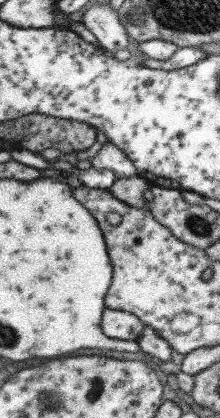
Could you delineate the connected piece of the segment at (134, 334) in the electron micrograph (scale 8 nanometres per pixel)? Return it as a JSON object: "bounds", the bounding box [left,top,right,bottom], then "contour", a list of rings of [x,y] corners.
{"bounds":[102,309,146,342],"contour":[[[105,309],[102,328],[107,337],[116,342],[139,341],[143,335],[146,323],[137,315],[123,310]]]}

